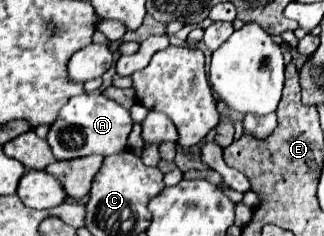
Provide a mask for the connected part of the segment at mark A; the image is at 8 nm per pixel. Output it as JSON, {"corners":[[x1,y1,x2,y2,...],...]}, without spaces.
{"corners":[[90,92,90,94,80,94,68,100,68,104,60,110,60,116,56,122,50,126,50,132,46,136,56,160,72,160,80,156,90,156,90,154,100,154,100,156,110,156,110,154,120,154,126,150,126,140,132,130,132,118,130,112,120,106,116,100,110,100,102,94]]}

